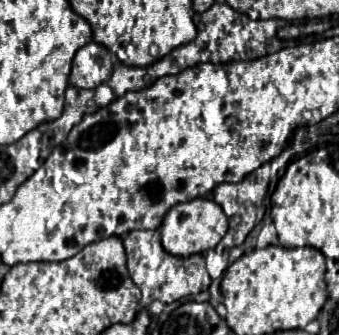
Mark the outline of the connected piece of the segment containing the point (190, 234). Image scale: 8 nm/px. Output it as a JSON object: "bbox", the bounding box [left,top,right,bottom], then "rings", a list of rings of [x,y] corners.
{"bbox":[160,198,228,256],"rings":[[[194,198],[190,202],[172,206],[160,226],[162,246],[166,252],[174,256],[192,256],[216,248],[216,244],[224,238],[226,230],[228,230],[228,216],[214,200],[208,198]]]}

